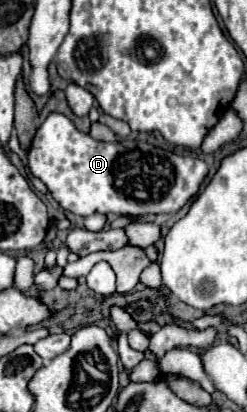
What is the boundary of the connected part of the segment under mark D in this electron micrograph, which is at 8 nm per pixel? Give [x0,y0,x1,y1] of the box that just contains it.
[28,113,208,217]

